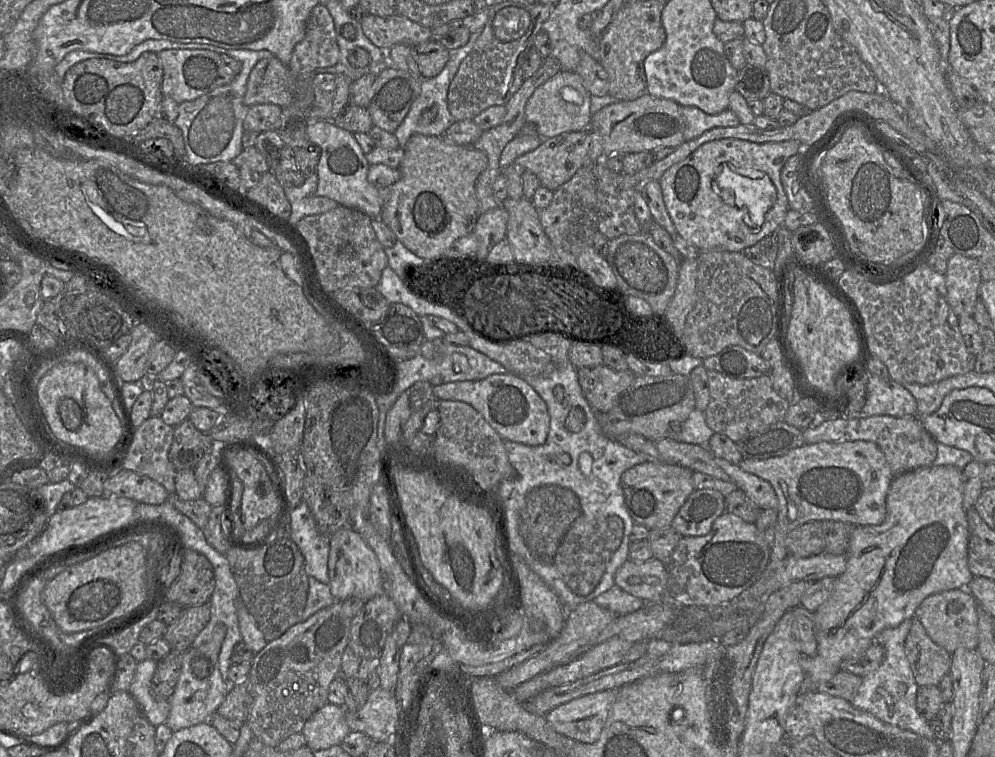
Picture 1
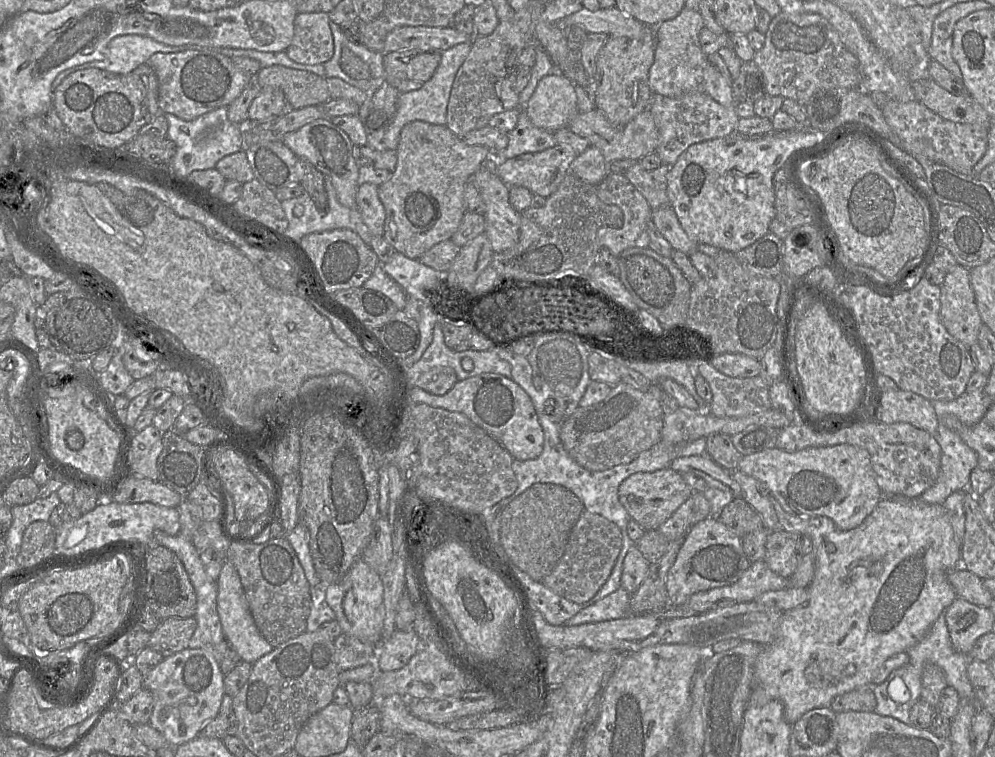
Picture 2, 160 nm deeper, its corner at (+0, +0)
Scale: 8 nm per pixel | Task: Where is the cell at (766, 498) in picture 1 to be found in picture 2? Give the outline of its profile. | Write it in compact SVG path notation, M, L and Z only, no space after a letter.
M772 496L773 506L777 514L782 530L798 534L811 539L815 554L815 572L813 579L807 587L809 593L808 602L797 608L782 613L775 639L763 646L754 667L754 677L748 704L763 706L771 700L778 700L784 706L784 716L788 723L793 725L806 712L822 707L830 707L832 700L846 692L856 688L872 685L873 678L879 667L891 656L906 652L916 645L928 633L930 628L956 599L957 595L948 582L947 575L950 571L961 565L961 545L957 541L952 526L942 504L927 504L920 497L909 499L906 497L891 498L884 496L878 502L874 510L857 527L841 531L834 522L825 516L797 516L787 513L780 503Z

